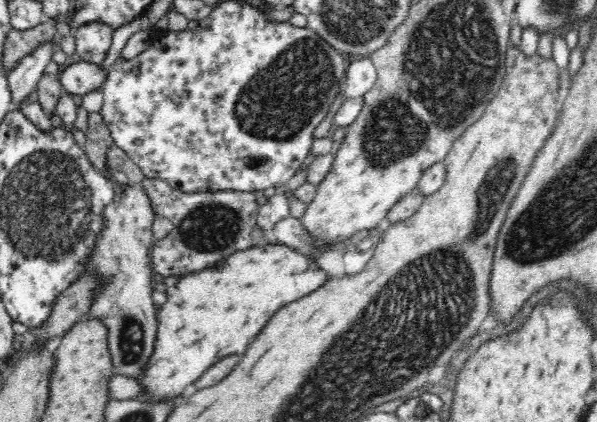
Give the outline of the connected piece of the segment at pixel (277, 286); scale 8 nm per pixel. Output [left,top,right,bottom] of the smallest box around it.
[134,243,329,404]

